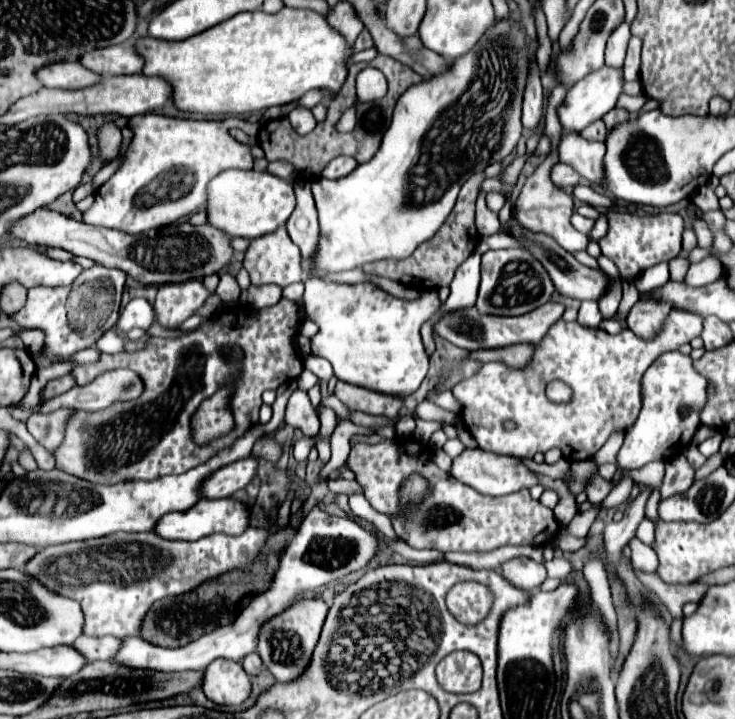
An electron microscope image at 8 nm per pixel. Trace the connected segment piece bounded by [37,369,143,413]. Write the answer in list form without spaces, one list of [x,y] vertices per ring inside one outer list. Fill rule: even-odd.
[[[115,369],[99,375],[95,381],[73,387],[63,395],[57,395],[43,405],[39,405],[37,413],[51,413],[61,407],[75,407],[85,411],[99,411],[109,407],[109,403],[135,399],[143,391],[141,379],[129,369]]]

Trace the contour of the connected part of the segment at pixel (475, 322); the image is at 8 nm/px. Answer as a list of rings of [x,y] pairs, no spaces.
[[[549,301],[547,305],[541,305],[539,309],[533,309],[531,313],[525,313],[521,317],[497,317],[497,315],[483,315],[475,307],[463,309],[463,313],[447,313],[447,317],[439,317],[433,323],[433,331],[451,341],[457,347],[477,351],[477,349],[493,349],[493,347],[507,347],[515,345],[515,341],[541,341],[549,327],[561,319],[565,313],[563,303]]]

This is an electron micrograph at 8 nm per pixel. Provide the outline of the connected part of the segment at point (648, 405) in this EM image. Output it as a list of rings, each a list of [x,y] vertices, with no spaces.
[[[679,351],[663,353],[651,363],[643,375],[643,409],[635,425],[625,433],[623,447],[619,449],[617,461],[625,469],[641,469],[649,461],[663,461],[669,455],[689,445],[697,427],[701,425],[701,411],[707,405],[709,381],[695,371],[689,355]]]

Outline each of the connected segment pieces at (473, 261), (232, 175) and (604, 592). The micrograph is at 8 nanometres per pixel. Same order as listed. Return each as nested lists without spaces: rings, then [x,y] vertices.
[[[475,251],[475,253],[457,269],[455,279],[453,279],[453,283],[451,283],[451,295],[449,295],[449,299],[441,305],[441,309],[439,309],[437,315],[475,305],[477,289],[479,289],[479,261],[481,261],[481,255]]]
[[[223,171],[219,177],[213,177],[207,185],[207,219],[205,211],[197,211],[189,221],[193,225],[209,221],[223,233],[231,237],[257,239],[265,233],[273,233],[279,225],[283,225],[295,209],[293,185],[271,175],[259,171]]]
[[[593,559],[585,565],[583,575],[591,587],[591,597],[593,601],[599,605],[599,611],[603,613],[605,623],[609,625],[609,633],[611,633],[611,653],[613,659],[617,657],[617,647],[619,647],[619,639],[617,639],[617,629],[615,629],[615,609],[613,609],[613,601],[611,601],[611,591],[609,591],[609,581],[607,581],[607,573],[605,573],[605,565],[601,559]]]

